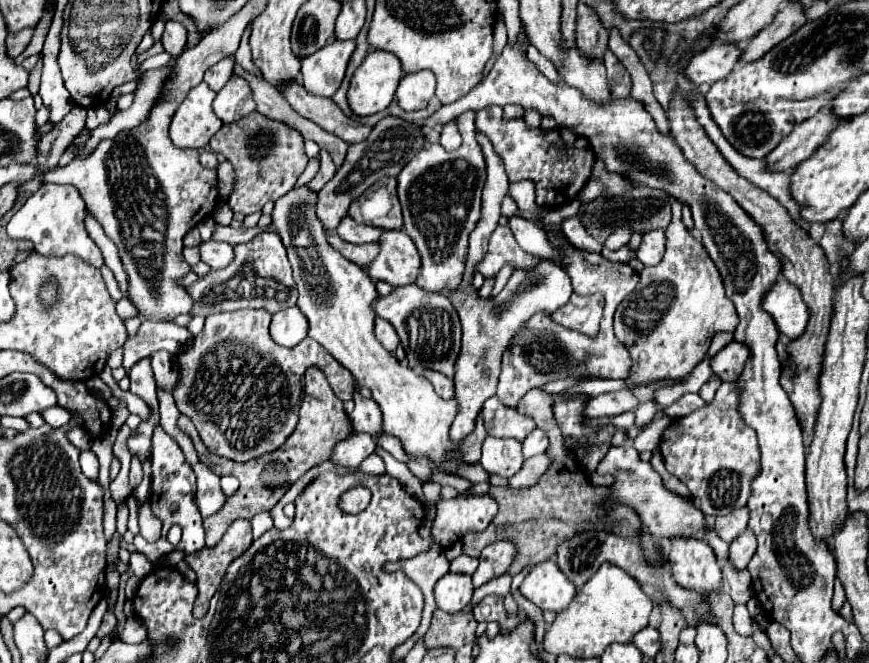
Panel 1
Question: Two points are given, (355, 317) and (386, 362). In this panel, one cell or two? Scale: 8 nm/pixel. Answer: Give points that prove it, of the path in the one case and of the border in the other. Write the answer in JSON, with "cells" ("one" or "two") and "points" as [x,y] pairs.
{"cells":"one","points":[[369,339]]}

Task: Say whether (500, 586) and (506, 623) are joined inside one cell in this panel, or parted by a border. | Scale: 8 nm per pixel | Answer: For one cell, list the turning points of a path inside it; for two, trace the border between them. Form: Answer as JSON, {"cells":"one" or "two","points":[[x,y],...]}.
{"cells":"two","points":[[471,611],[488,595],[498,595],[503,598]]}

